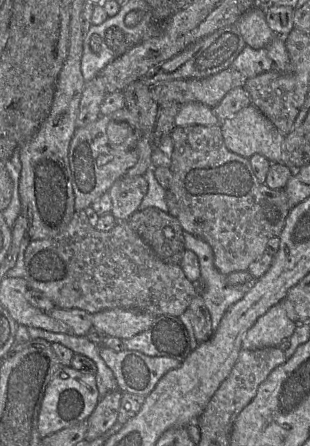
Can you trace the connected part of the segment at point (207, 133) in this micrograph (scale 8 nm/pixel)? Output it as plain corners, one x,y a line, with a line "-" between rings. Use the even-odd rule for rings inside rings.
220,125
203,126
175,126
171,132
173,139
173,154
171,165
172,182
166,193
166,201
169,207
168,213
177,218
184,231
189,232
204,241
206,241
213,249
214,263
216,268
223,274
227,275
237,271
248,271
250,265
257,261
265,252
268,241
273,237
279,237
284,228
285,220
292,207
290,207
286,192
284,189
271,189
265,183
260,183
256,178
251,163
248,158
238,155
230,151
225,145

